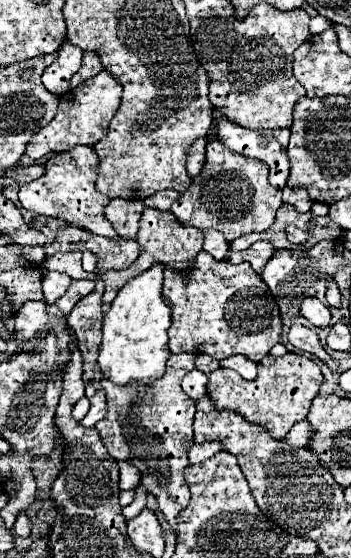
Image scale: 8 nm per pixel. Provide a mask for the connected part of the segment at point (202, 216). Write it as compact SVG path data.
M215 131L207 133L207 153L203 169L193 177L189 189L171 205L171 213L185 227L197 229L219 229L225 233L225 239L231 243L237 237L253 231L267 231L275 213L281 207L281 191L275 189L269 181L269 167L263 161L249 159L225 147Z

